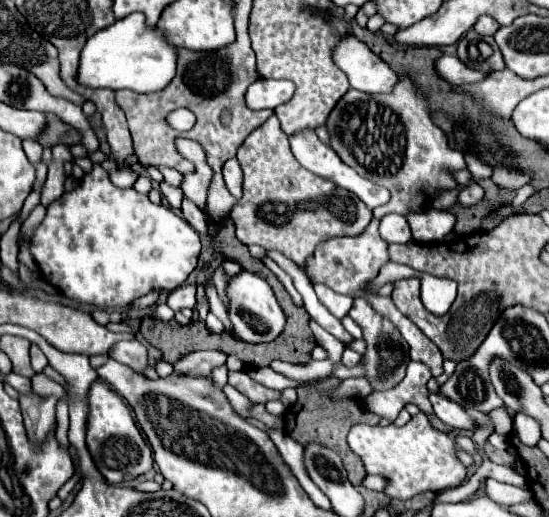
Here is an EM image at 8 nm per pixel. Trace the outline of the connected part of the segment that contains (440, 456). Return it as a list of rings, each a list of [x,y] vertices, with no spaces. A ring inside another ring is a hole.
[[[417,413],[403,427],[395,423],[387,427],[359,423],[349,433],[351,449],[361,457],[369,475],[381,475],[387,479],[385,495],[389,499],[411,499],[425,491],[443,491],[447,487],[457,487],[463,483],[467,471],[457,457],[455,437],[435,431],[425,413]]]

